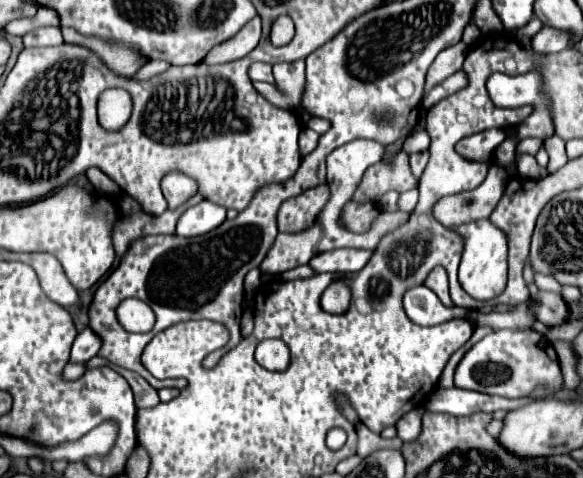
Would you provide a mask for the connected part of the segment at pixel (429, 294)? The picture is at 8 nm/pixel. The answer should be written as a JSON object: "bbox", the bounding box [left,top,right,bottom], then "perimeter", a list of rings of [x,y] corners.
{"bbox":[404,285,468,327],"perimeter":[[[424,285],[414,287],[404,295],[404,309],[406,309],[406,315],[416,325],[424,325],[424,327],[440,325],[454,317],[466,317],[468,313],[462,307],[452,307],[452,309],[444,307],[442,301],[436,297],[436,293]]]}

